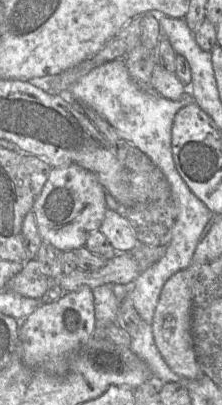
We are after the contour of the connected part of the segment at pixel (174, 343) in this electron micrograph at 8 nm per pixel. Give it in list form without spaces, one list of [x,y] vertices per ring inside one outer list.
[[[185,270],[173,274],[164,284],[153,320],[151,322],[154,343],[170,370],[178,376],[196,379],[202,374],[193,348],[191,334],[192,297]]]

